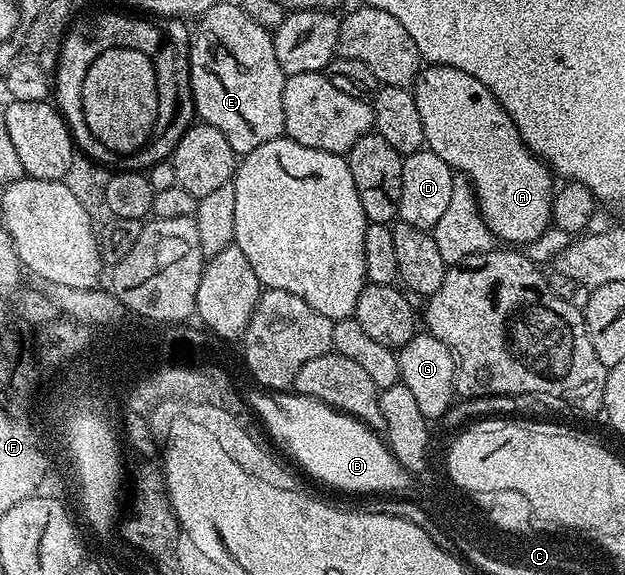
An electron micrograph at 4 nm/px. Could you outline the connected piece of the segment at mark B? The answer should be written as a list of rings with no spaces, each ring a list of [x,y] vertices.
[[[254,389],[246,395],[249,408],[265,432],[273,440],[281,438],[291,455],[312,476],[332,487],[361,495],[400,491],[411,486],[412,478],[404,466],[394,458],[386,443],[361,421],[294,391]]]

